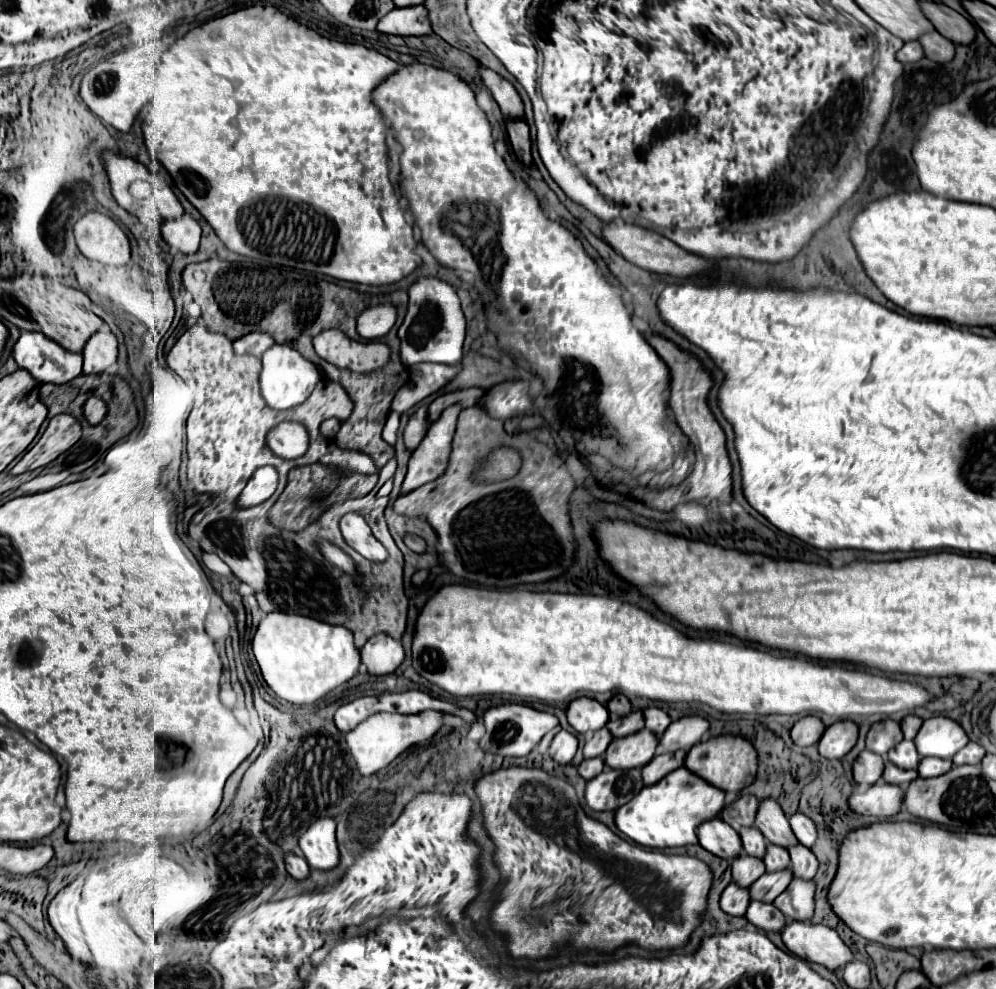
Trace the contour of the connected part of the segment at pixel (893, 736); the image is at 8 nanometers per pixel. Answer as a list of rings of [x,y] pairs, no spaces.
[[[883,720],[875,722],[865,738],[865,746],[875,754],[885,754],[889,748],[899,744],[903,740],[901,726],[895,720]]]

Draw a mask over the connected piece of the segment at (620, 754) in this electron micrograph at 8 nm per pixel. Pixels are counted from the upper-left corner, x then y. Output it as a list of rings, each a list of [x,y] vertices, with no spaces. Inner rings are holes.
[[[639,730],[635,736],[617,738],[609,744],[607,752],[603,754],[605,766],[615,770],[627,770],[627,768],[641,768],[655,756],[657,748],[657,736],[651,732]]]

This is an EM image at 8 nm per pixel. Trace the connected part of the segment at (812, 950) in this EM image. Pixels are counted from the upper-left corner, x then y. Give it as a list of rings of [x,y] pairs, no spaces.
[[[787,920],[781,936],[785,946],[795,956],[807,962],[823,964],[829,970],[843,968],[843,964],[853,960],[851,950],[845,946],[839,934],[825,924],[813,924],[811,920]]]

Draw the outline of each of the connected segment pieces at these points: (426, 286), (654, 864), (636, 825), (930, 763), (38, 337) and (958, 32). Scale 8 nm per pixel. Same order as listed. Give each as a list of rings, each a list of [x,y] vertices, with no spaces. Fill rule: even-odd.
[[[421,278],[409,288],[409,308],[407,316],[399,328],[401,338],[401,360],[407,366],[421,362],[439,362],[439,364],[457,364],[463,358],[463,340],[465,340],[465,316],[457,298],[457,292],[437,280]]]
[[[507,768],[507,770],[497,770],[493,774],[483,776],[475,784],[475,792],[483,804],[483,816],[485,816],[485,828],[493,842],[497,844],[497,854],[495,862],[501,868],[503,876],[507,876],[507,884],[503,888],[501,900],[495,904],[491,922],[493,928],[499,932],[509,934],[511,940],[511,954],[515,958],[546,958],[551,955],[552,946],[555,943],[571,943],[576,948],[593,949],[601,953],[609,953],[619,947],[623,942],[639,942],[645,948],[679,948],[687,942],[691,930],[699,922],[699,914],[705,912],[705,902],[707,902],[707,892],[711,886],[711,870],[707,868],[705,862],[693,858],[693,856],[671,856],[671,854],[661,854],[653,850],[645,850],[637,844],[631,844],[623,838],[619,838],[615,832],[611,832],[605,824],[589,818],[581,804],[579,798],[575,796],[575,790],[565,782],[555,776],[547,776],[545,772],[539,770],[527,770],[527,768]]]
[[[687,768],[669,772],[653,786],[645,786],[631,802],[615,810],[615,826],[633,842],[645,848],[673,848],[697,844],[697,826],[715,814],[725,804],[725,792],[707,784]]]
[[[923,758],[919,762],[919,776],[941,776],[943,772],[951,770],[951,760],[943,760],[943,758]]]
[[[23,332],[13,348],[13,358],[19,368],[43,384],[67,384],[81,376],[83,356],[67,352],[41,332]]]
[[[919,2],[923,16],[935,26],[935,30],[955,44],[969,44],[975,38],[975,26],[969,18],[947,8],[939,2]]]

